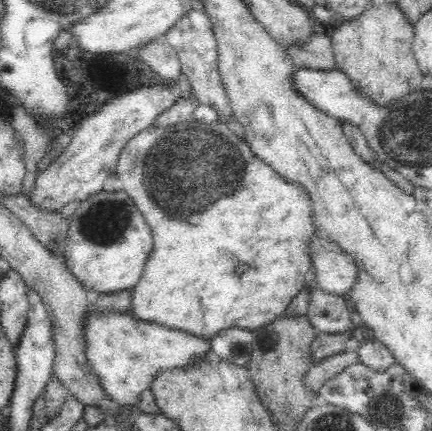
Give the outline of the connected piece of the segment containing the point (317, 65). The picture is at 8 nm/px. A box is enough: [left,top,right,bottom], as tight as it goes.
[287,32,337,70]

